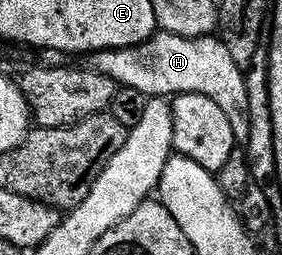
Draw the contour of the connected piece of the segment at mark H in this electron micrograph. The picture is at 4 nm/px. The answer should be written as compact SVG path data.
M156 32L145 43L128 49L104 49L89 57L90 68L113 79L116 86L141 91L147 98L174 98L180 93L205 95L225 111L236 142L249 139L249 98L245 92L244 70L233 63L229 47L218 36L189 39L172 33Z

